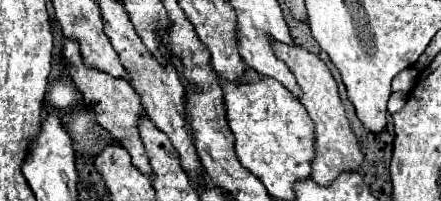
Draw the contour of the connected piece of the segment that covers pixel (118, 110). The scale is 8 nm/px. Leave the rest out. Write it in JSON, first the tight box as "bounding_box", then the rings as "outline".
{"bounding_box":[63,37,151,175],"outline":[[[63,37],[63,57],[65,57],[67,65],[73,69],[73,75],[71,75],[73,83],[83,93],[85,103],[95,111],[97,121],[101,123],[101,127],[107,129],[129,151],[129,155],[133,159],[133,165],[137,169],[141,169],[141,173],[149,175],[149,171],[151,171],[149,169],[149,161],[145,157],[143,143],[141,143],[141,137],[139,137],[139,131],[137,131],[137,117],[143,113],[143,107],[141,107],[139,95],[133,91],[133,87],[129,85],[129,81],[123,79],[123,77],[113,77],[113,75],[109,75],[105,71],[87,67],[83,63],[83,57],[79,53],[79,45],[77,45],[75,39]]]}

